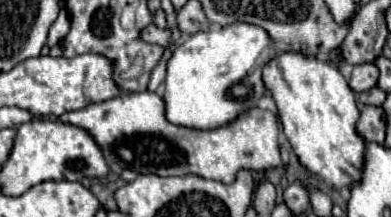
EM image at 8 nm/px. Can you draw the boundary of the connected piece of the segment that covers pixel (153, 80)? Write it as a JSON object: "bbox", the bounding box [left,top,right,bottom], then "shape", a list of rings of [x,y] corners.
{"bbox":[148,48,172,90],"shape":[[[166,48],[164,50],[164,56],[160,58],[160,62],[158,62],[158,66],[152,70],[152,76],[150,76],[150,84],[148,84],[148,90],[156,90],[158,88],[158,84],[160,82],[164,82],[164,78],[166,78],[166,60],[172,56],[172,52],[170,52],[170,48]]]}

